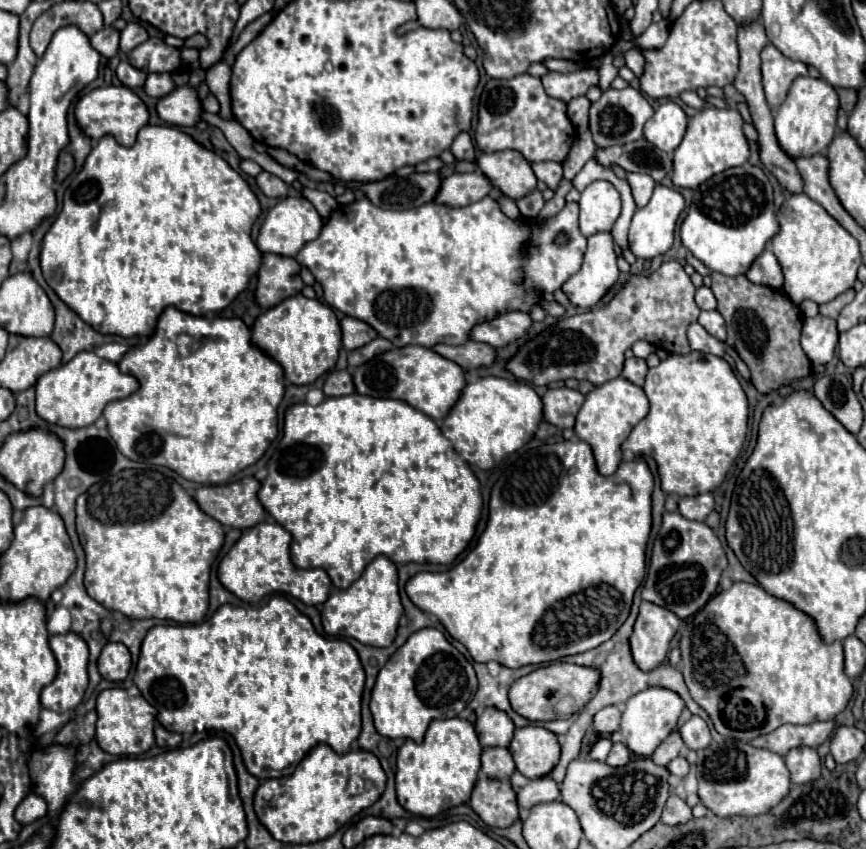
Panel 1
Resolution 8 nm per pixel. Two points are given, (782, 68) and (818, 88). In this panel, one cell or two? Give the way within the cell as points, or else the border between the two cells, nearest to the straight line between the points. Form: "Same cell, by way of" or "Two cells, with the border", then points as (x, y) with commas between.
Two cells, with the border (773, 111), (777, 110), (783, 104), (783, 101), (787, 99), (789, 89), (791, 88), (793, 81), (795, 81), (797, 77), (809, 76)

